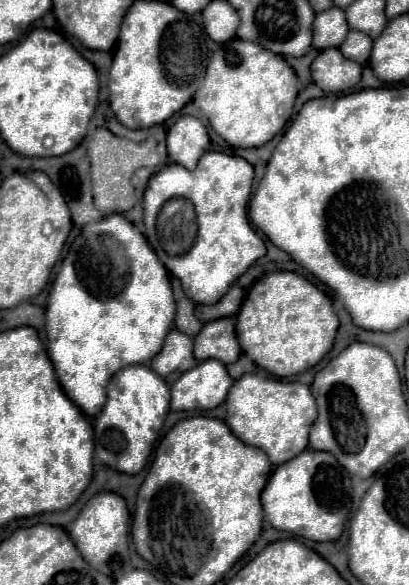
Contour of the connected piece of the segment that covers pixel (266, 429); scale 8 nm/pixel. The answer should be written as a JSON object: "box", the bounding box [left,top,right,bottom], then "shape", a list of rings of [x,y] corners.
{"box":[225,374,317,464],"shape":[[[243,374],[231,386],[225,400],[226,418],[231,432],[245,444],[267,452],[273,464],[283,464],[297,456],[308,445],[309,430],[317,416],[315,398],[309,386],[290,380]]]}

